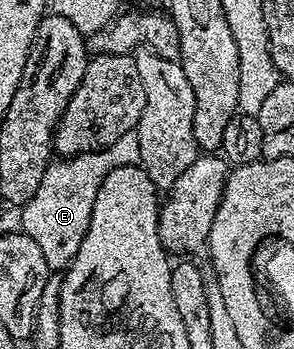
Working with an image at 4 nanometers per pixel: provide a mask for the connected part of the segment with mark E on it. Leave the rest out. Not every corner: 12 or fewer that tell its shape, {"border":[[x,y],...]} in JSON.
{"border":[[137,135],[54,161],[20,207],[50,271],[72,264],[101,181],[140,157]]}

